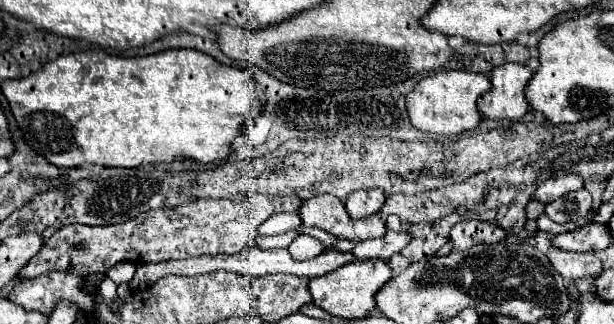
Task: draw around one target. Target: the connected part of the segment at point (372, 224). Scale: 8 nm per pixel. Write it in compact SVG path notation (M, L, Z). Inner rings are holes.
M317 195L313 199L303 201L299 209L299 217L305 225L319 227L339 239L365 241L377 239L385 235L385 223L379 215L371 215L365 219L351 219L345 211L345 205L335 195Z

